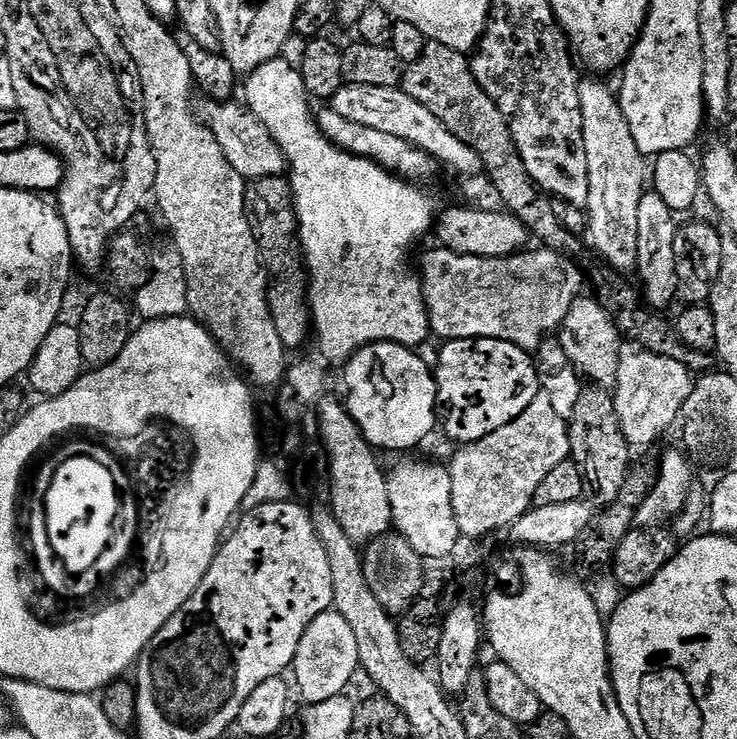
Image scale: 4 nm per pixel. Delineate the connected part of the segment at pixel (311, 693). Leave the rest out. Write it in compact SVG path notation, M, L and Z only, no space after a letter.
M335 610L319 612L309 619L300 639L295 641L294 651L290 656L290 673L292 672L293 676L291 676L291 679L294 681L295 691L296 688L300 691L300 696L304 699L305 705L320 704L326 702L327 699L341 695L347 689L344 687L351 682L352 675L357 674L359 667L358 648L355 644L354 632L347 624L346 618Z

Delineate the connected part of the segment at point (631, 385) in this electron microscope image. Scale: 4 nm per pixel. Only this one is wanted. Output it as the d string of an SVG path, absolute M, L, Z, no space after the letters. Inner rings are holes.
M643 350L621 351L614 383L613 416L629 445L648 448L668 427L677 423L682 406L692 392L693 373L683 364Z

